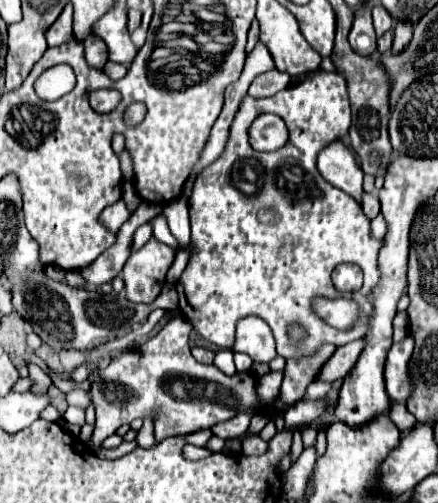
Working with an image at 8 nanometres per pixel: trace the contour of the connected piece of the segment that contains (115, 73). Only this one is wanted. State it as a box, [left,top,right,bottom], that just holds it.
[103,61,128,81]

